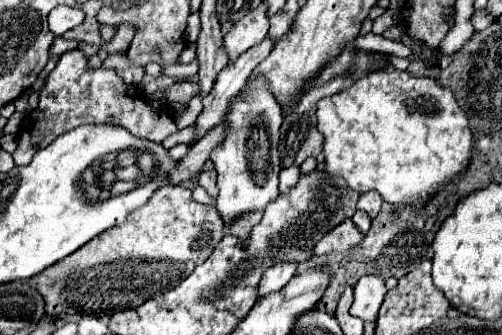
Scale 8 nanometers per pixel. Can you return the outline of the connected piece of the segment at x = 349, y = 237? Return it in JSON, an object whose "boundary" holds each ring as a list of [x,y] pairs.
{"boundary":[[[347,219],[345,223],[337,225],[333,231],[329,231],[313,249],[315,255],[327,255],[327,253],[345,253],[349,249],[353,249],[355,245],[359,245],[363,239],[363,233],[357,231],[357,227],[353,227],[353,221]]]}

